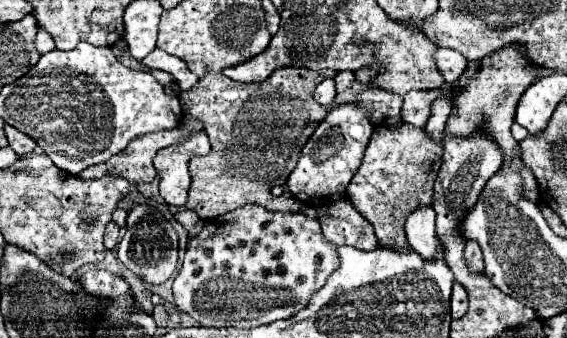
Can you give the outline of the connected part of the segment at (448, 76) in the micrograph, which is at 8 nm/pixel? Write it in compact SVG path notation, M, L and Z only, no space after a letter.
M439 48L435 58L437 58L437 68L441 70L443 78L449 84L453 84L467 68L467 60L461 58L461 54L457 54L453 50L447 50L447 48Z

